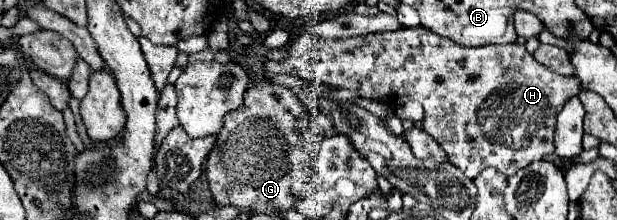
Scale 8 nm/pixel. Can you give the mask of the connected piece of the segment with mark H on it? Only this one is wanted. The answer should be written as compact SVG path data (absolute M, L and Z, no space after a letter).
M403 27L397 31L371 33L343 41L301 33L289 47L289 59L265 63L269 73L297 75L301 79L319 81L337 89L357 91L359 97L381 101L391 108L408 101L419 101L425 109L425 131L443 147L449 161L457 165L469 179L475 179L485 167L495 167L509 177L529 163L551 155L555 117L563 109L563 103L581 91L581 83L575 77L563 77L543 67L533 59L525 45L517 41L491 47L461 47L425 27Z

